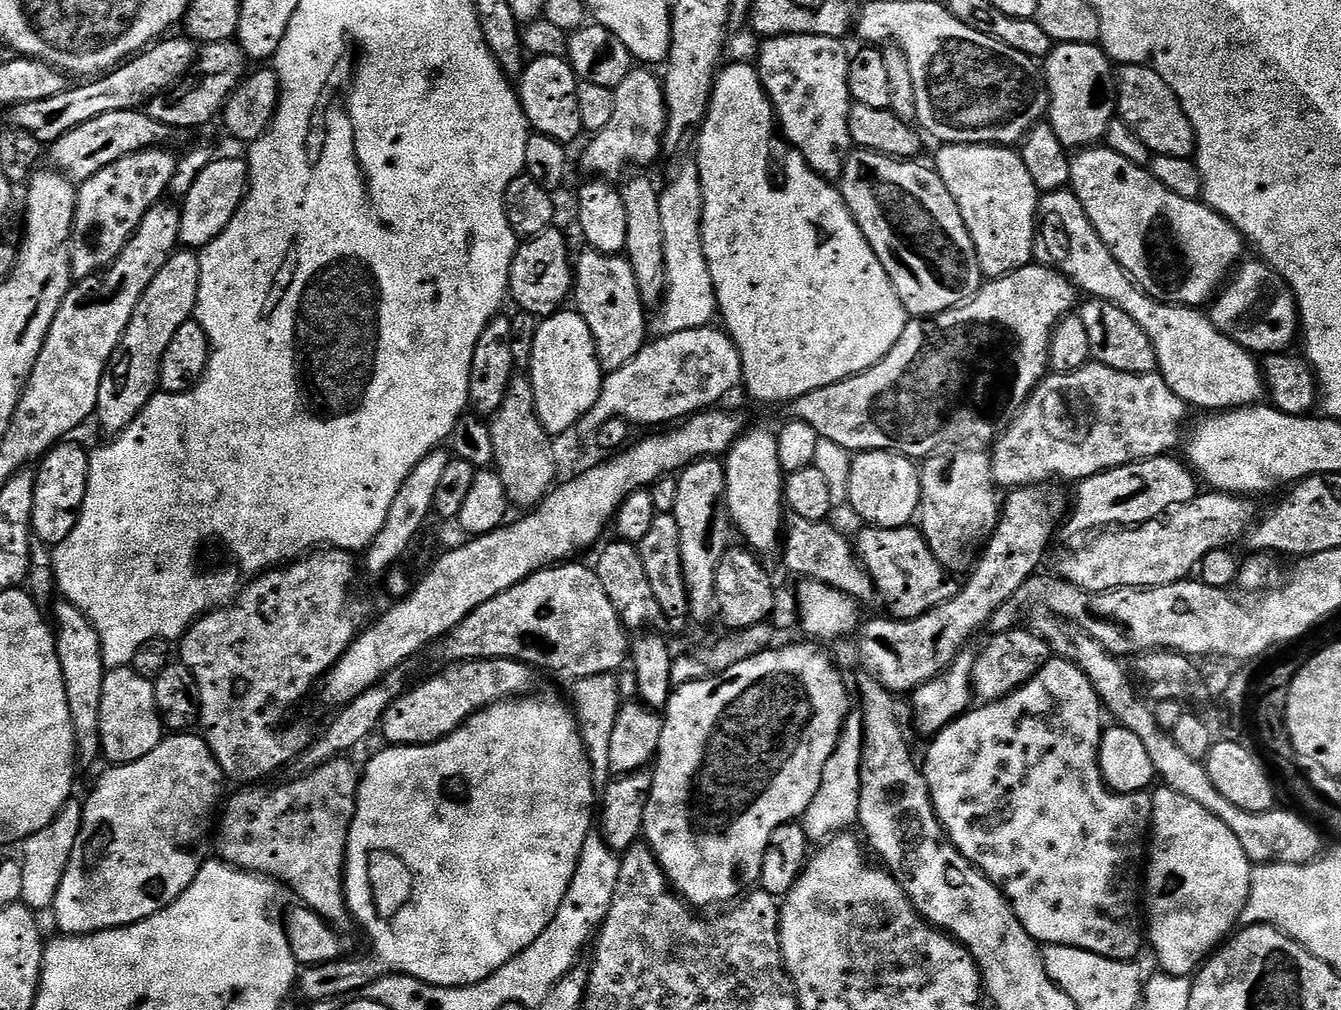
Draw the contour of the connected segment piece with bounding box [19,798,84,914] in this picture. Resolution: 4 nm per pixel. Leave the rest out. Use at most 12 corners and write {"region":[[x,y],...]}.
{"region":[[69,798],[50,826],[23,841],[22,902],[51,909],[83,803]]}

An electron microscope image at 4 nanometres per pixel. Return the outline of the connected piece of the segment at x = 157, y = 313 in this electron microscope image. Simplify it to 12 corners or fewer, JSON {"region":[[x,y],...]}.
{"region":[[200,257],[154,274],[108,359],[95,423],[125,428],[158,392],[160,359],[193,319]]}

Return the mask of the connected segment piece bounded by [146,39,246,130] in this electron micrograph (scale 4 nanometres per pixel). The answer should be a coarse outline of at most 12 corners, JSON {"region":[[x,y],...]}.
{"region":[[235,39],[205,44],[192,68],[149,100],[177,130],[219,117],[246,75]]}

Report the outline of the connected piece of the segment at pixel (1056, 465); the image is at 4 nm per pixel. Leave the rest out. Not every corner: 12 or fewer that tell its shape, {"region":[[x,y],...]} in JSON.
{"region":[[1159,371],[1045,375],[991,445],[1015,490],[1181,447]]}

